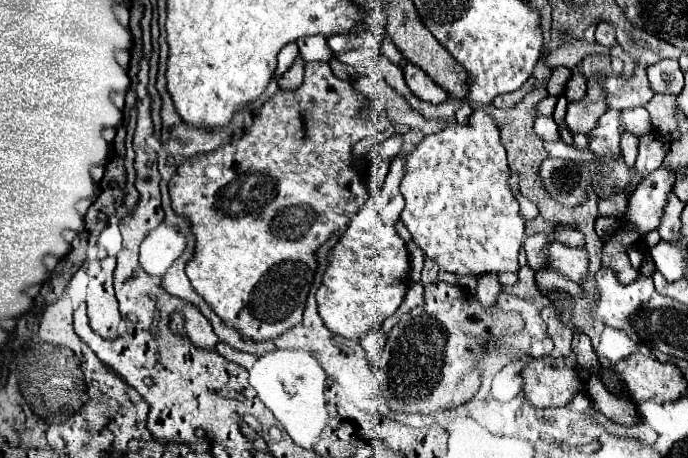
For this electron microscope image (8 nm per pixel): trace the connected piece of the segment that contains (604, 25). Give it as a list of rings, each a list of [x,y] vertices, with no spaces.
[[[600,22],[598,28],[596,28],[596,40],[604,46],[614,46],[616,44],[616,38],[614,38],[614,26],[610,22]]]

